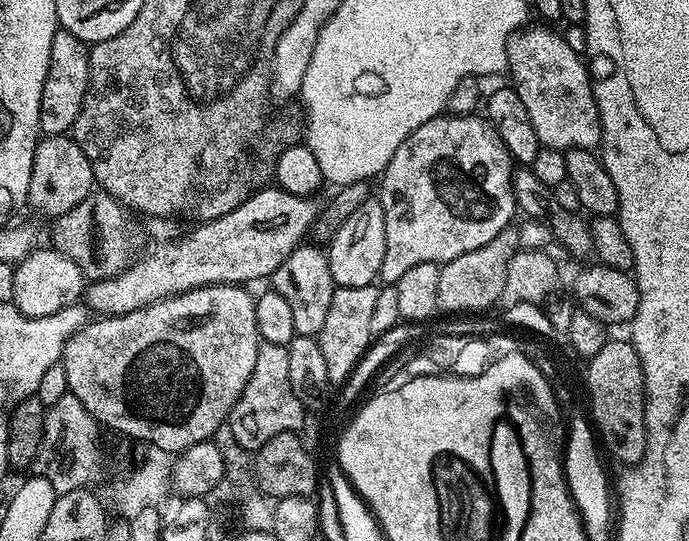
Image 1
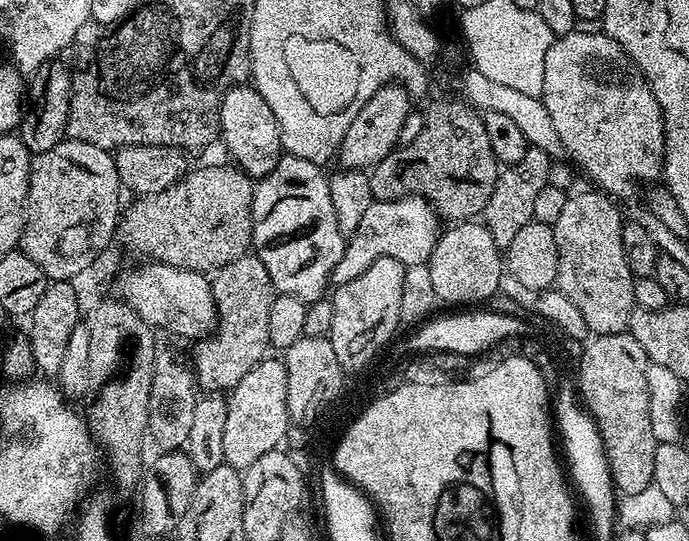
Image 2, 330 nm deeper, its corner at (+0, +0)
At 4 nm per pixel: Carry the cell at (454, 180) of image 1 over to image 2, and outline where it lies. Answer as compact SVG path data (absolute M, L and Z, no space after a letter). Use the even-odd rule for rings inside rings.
M403 196L400 200L377 200L372 203L370 210L362 222L358 222L358 230L347 237L344 253L334 266L331 283L345 284L358 274L364 273L378 258L394 258L403 264L427 264L432 256L432 248L438 239L442 224L438 213L423 196Z

